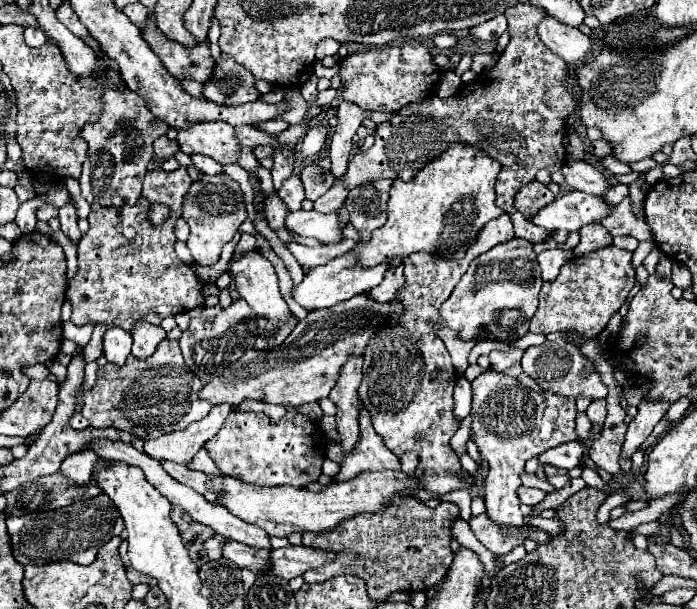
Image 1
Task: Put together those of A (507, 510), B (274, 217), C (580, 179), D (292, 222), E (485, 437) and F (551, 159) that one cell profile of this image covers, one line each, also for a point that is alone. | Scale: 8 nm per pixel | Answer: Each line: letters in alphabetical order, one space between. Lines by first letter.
A E
B
C
D
F

